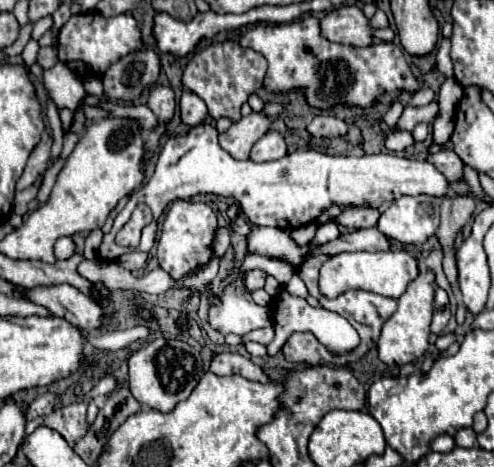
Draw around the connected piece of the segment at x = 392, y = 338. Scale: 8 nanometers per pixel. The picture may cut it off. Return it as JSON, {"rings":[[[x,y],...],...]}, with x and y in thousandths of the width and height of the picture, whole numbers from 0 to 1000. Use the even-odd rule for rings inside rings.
{"rings":[[[850,580],[846,597],[834,602],[822,627],[806,640],[806,666],[777,692],[773,717],[765,726],[765,760],[781,782],[822,782],[858,764],[866,747],[870,687],[874,687],[874,645],[879,645],[879,589],[870,580]]]}

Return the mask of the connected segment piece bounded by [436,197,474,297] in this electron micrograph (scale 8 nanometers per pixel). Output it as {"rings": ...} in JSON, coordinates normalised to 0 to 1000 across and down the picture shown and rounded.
{"rings":[[[899,422],[891,435],[891,486],[883,495],[883,507],[899,537],[899,585],[915,610],[915,623],[931,636],[927,619],[927,567],[923,567],[923,537],[919,516],[923,503],[935,495],[943,473],[960,456],[960,430],[951,422]]]}

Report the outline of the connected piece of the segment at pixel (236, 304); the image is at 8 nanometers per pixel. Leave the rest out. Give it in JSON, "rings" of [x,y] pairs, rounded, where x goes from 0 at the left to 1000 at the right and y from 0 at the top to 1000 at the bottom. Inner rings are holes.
{"rings":[[[482,597],[462,610],[441,640],[433,640],[433,657],[425,662],[425,696],[449,717],[498,717],[502,709],[547,700],[547,692],[547,657],[518,653]]]}

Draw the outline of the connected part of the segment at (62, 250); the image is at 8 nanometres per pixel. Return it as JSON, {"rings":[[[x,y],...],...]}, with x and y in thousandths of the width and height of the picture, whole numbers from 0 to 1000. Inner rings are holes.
{"rings":[[[121,507],[113,516],[113,546],[150,546],[150,516],[142,507]]]}

